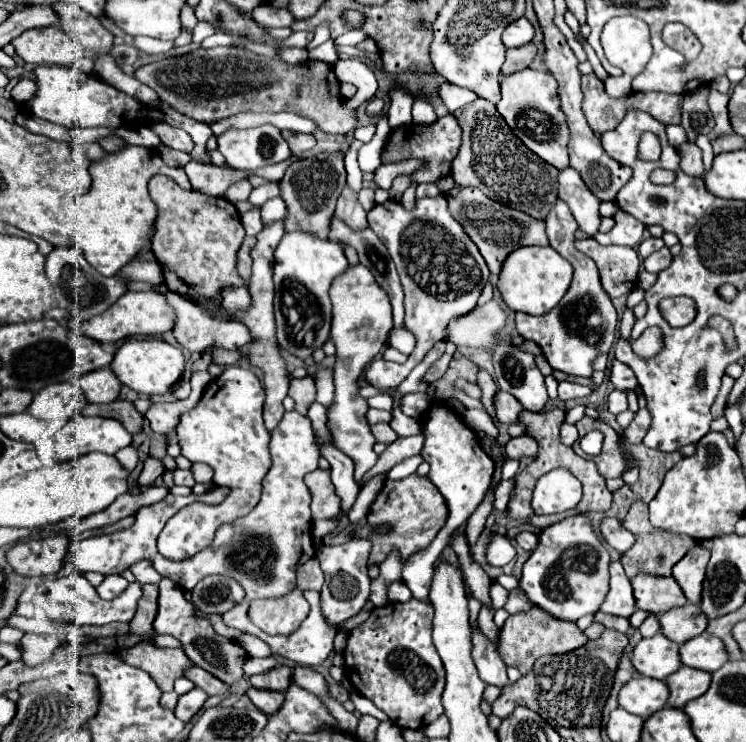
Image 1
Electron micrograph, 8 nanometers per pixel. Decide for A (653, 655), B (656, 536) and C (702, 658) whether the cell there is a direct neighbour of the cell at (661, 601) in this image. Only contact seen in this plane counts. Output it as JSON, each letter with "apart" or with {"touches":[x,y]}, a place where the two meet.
{"A":"apart","B":{"touches":[651,573]},"C":"apart"}

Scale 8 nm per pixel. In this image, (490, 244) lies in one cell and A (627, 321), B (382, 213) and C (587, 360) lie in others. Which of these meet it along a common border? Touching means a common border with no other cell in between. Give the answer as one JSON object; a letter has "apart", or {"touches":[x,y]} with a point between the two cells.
{"A":"apart","B":{"touches":[467,234]},"C":{"touches":[546,233]}}

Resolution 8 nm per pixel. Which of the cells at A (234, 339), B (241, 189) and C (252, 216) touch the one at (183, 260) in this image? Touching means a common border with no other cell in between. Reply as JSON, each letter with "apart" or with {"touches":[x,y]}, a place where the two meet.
{"A":{"touches":[177,293]},"B":{"touches":[229,201]},"C":{"touches":[243,225]}}

